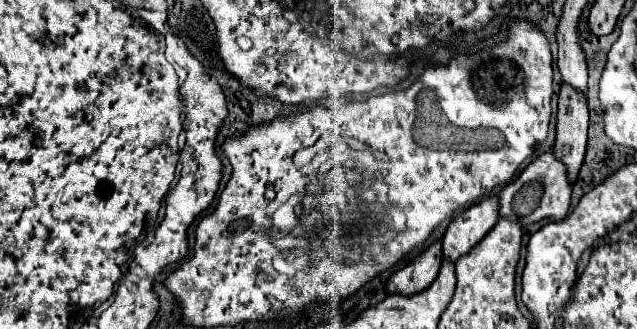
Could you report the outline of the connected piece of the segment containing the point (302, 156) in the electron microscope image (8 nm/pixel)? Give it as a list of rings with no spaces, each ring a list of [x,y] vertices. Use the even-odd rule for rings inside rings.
[[[320,139],[314,147],[300,149],[300,151],[296,153],[296,167],[306,167],[306,163],[310,163],[310,161],[314,159],[314,155],[316,155],[318,151],[322,151],[322,149],[324,149],[324,139]]]

